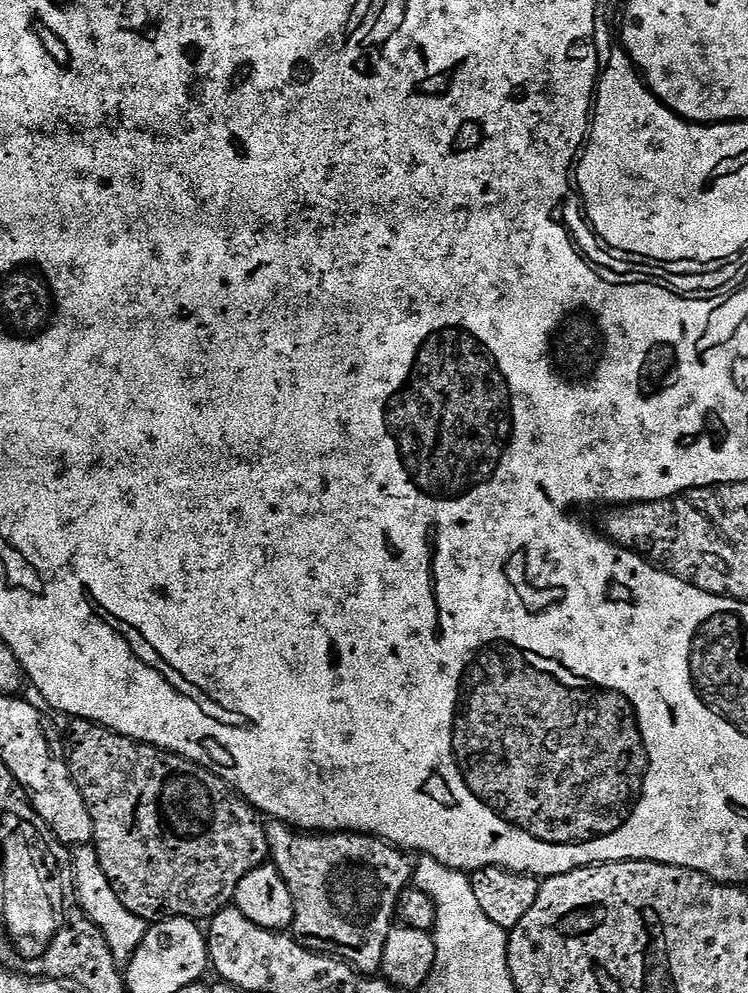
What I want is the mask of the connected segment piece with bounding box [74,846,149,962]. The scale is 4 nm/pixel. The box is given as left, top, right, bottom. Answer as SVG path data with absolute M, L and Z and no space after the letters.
M80 846L75 849L74 879L79 907L84 907L85 914L96 923L95 931L106 938L106 946L110 946L113 961L126 962L134 954L134 950L138 950L149 925L138 918L138 914L130 914L130 910L126 910L122 902L118 902L118 894L112 892L106 874L102 874L95 847Z

